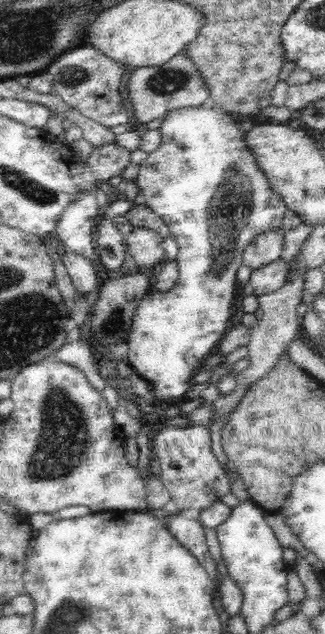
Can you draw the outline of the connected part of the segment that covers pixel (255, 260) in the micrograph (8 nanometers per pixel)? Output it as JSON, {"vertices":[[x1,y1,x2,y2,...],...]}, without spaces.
{"vertices":[[273,228,263,234,257,234,244,250,242,264,248,266,252,271,259,266,265,266,273,260,280,258,283,248,285,228]]}

